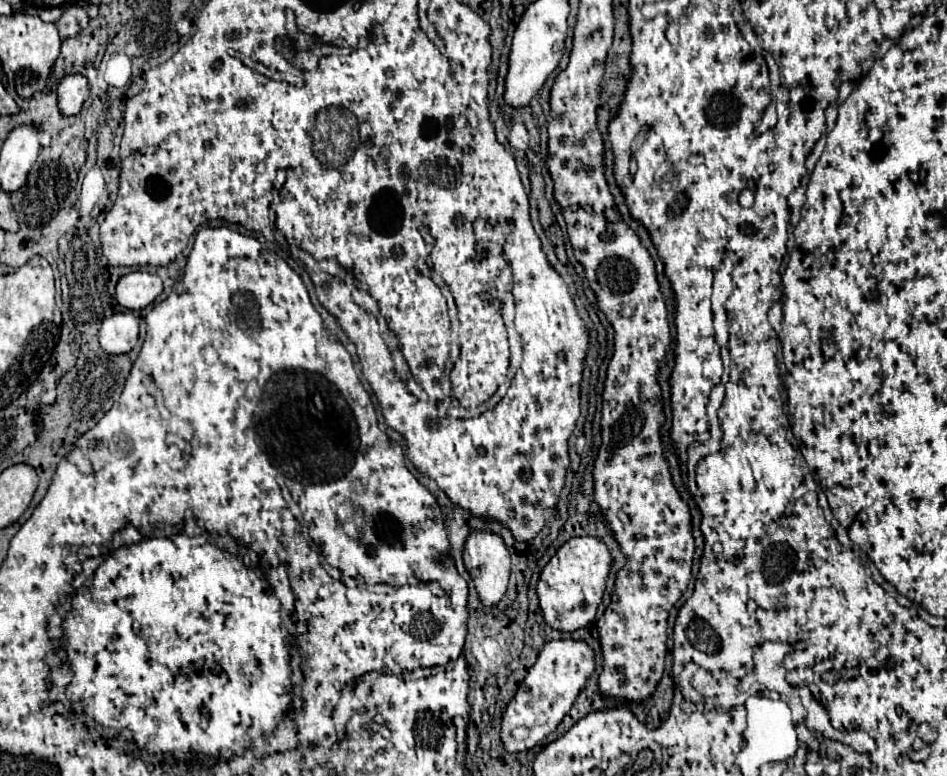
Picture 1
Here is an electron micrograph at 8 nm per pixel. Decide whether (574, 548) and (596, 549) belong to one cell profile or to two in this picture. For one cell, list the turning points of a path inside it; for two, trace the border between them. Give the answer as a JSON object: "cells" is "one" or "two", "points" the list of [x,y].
{"cells":"one","points":[[585,555]]}

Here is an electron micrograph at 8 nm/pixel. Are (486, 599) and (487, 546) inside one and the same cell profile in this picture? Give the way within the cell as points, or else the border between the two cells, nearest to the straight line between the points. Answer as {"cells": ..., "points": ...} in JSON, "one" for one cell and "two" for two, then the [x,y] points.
{"cells":"one","points":[[491,573]]}

